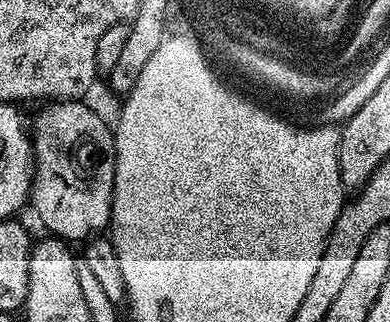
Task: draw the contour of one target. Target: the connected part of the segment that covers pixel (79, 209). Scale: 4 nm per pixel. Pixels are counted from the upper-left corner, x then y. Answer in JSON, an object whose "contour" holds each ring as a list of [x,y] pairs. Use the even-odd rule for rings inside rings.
{"contour":[[[67,100],[60,106],[61,110],[56,115],[45,115],[37,122],[35,128],[35,173],[33,176],[33,189],[31,191],[31,207],[37,213],[37,218],[49,229],[50,235],[64,240],[66,243],[81,242],[92,234],[97,234],[101,229],[110,225],[113,216],[113,160],[115,157],[115,142],[112,137],[105,135],[105,126],[101,118],[93,110],[85,107],[81,100]],[[84,142],[93,142],[97,151],[94,152],[93,166],[77,166],[77,154],[73,149]]]}

